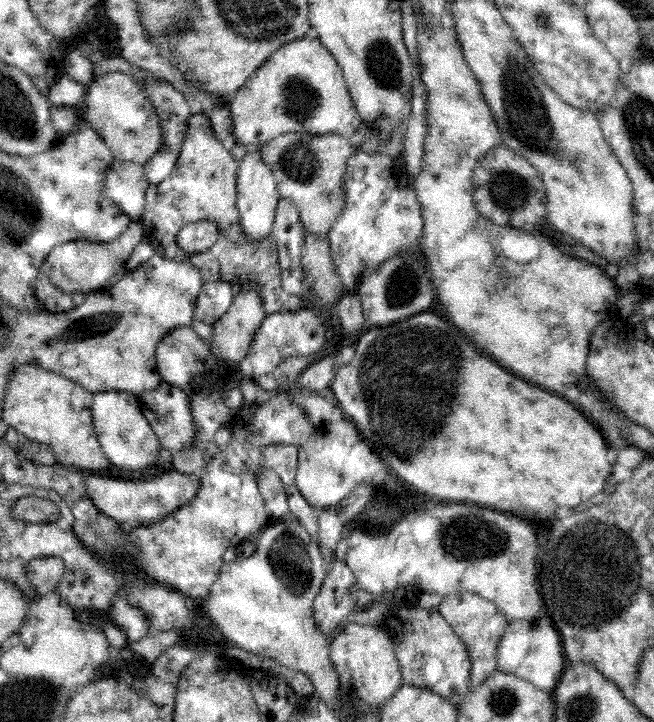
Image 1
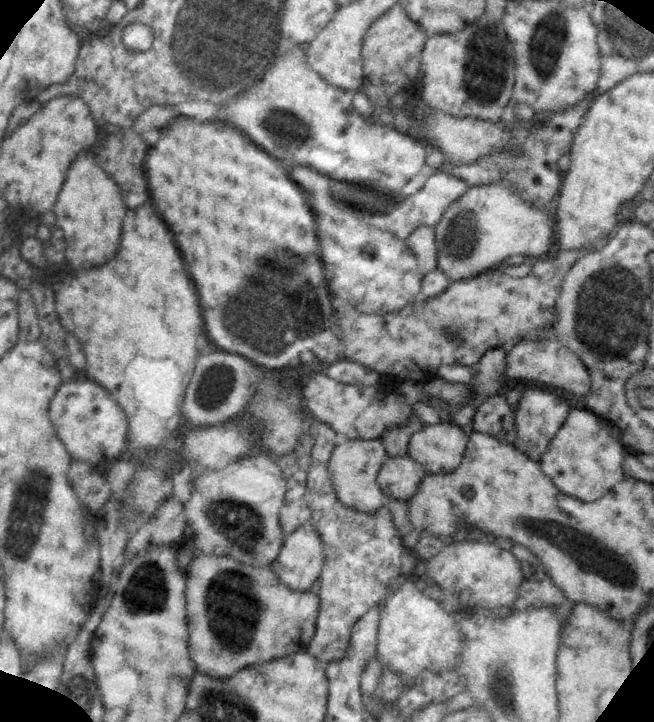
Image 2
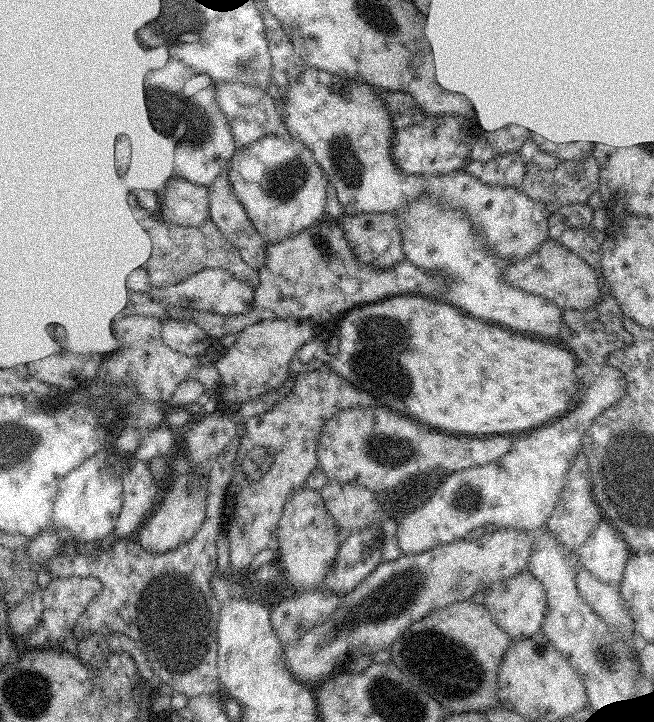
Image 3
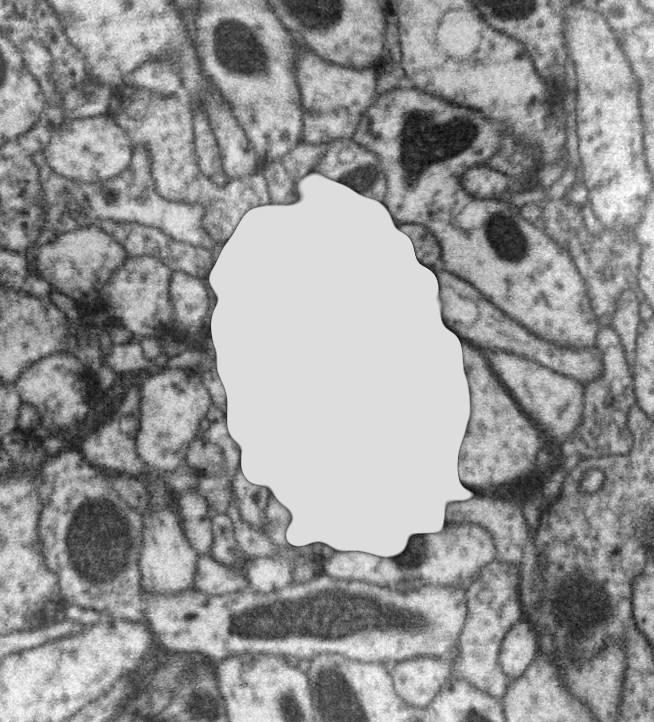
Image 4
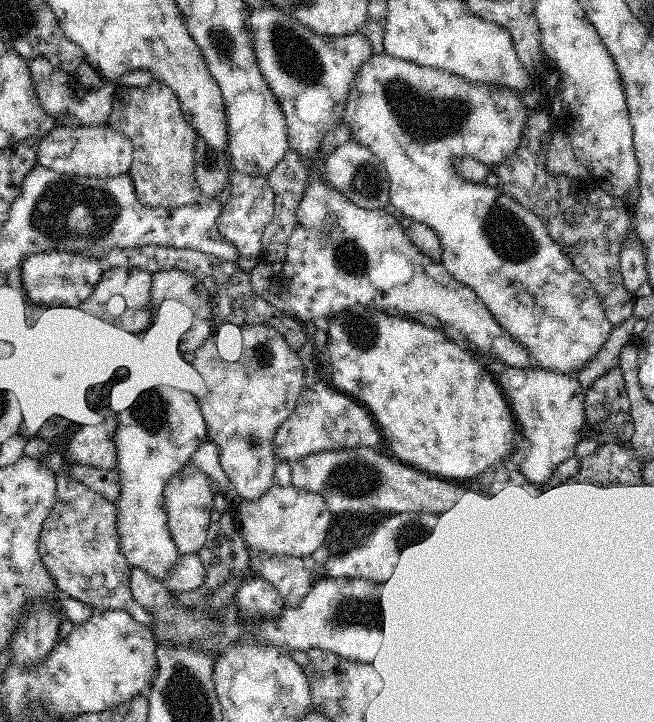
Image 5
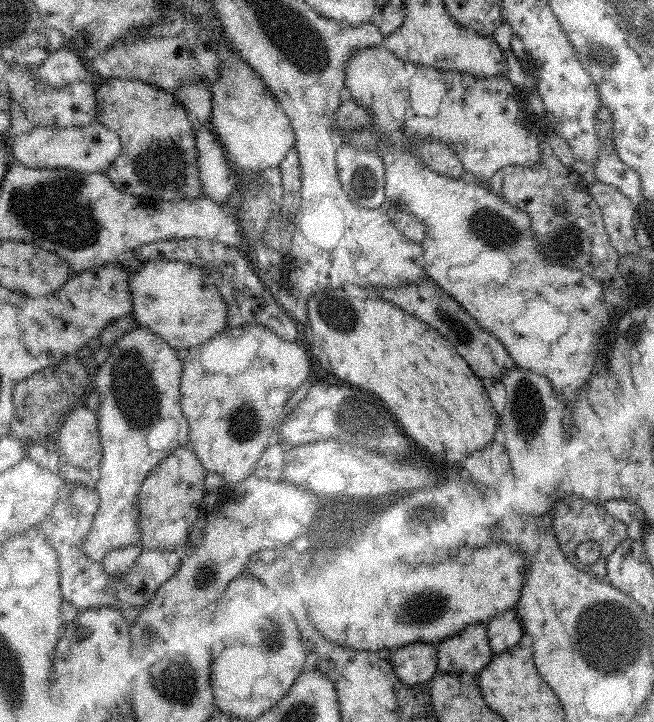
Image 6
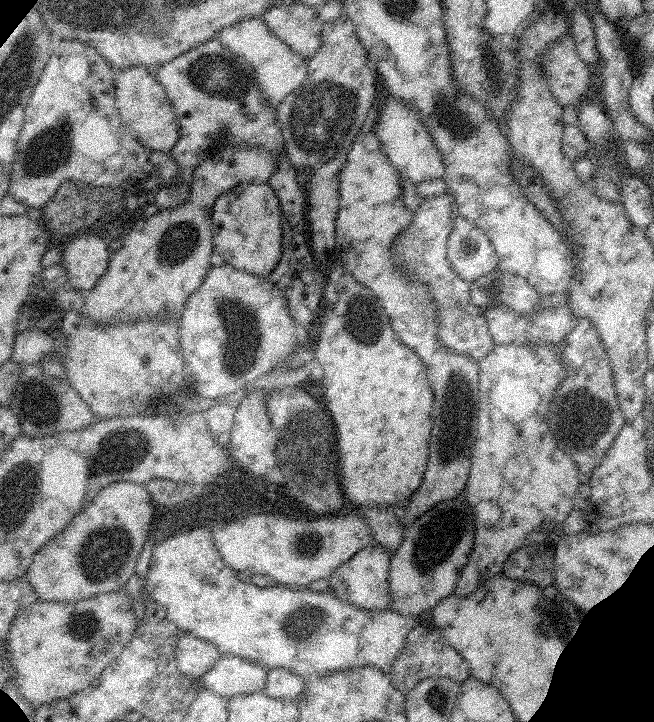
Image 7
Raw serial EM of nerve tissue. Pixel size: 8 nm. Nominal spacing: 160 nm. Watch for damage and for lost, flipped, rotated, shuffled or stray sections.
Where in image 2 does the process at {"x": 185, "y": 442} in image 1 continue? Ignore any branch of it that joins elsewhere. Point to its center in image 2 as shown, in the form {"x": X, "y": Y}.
{"x": 493, "y": 415}

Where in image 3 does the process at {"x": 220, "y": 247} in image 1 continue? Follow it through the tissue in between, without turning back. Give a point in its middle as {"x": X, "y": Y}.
{"x": 171, "y": 253}

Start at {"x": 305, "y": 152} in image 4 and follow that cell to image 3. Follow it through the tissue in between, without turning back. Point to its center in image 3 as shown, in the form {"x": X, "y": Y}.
{"x": 228, "y": 214}

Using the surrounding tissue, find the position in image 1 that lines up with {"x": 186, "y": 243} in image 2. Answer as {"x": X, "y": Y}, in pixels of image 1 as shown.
{"x": 506, "y": 382}

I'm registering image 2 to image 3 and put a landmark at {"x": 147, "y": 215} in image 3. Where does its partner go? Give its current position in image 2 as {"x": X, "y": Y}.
{"x": 333, "y": 591}

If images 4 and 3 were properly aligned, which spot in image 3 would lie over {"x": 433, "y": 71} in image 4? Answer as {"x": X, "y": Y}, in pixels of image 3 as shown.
{"x": 310, "y": 34}

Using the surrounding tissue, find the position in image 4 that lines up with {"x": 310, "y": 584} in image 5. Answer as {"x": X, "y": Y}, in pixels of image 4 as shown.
{"x": 311, "y": 581}

